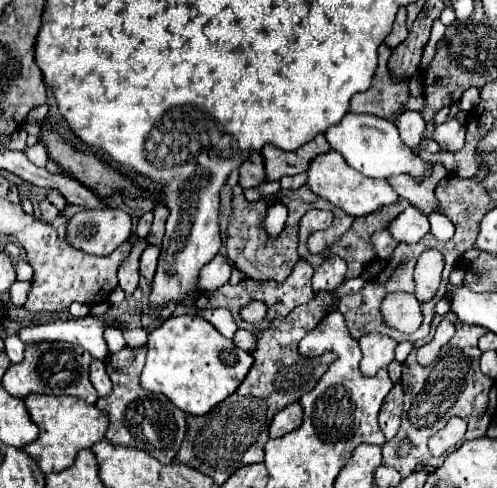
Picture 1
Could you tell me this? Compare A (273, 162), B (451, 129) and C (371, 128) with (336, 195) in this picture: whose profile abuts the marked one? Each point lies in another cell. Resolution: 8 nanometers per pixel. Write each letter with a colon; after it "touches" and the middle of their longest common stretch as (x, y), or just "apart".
A: touches (316, 157)
B: apart
C: touches (355, 169)

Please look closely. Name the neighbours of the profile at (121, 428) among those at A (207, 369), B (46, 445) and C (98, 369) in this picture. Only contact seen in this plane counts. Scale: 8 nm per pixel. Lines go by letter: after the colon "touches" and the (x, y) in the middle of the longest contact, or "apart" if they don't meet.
A: touches (157, 391)
B: touches (103, 414)
C: touches (109, 380)

